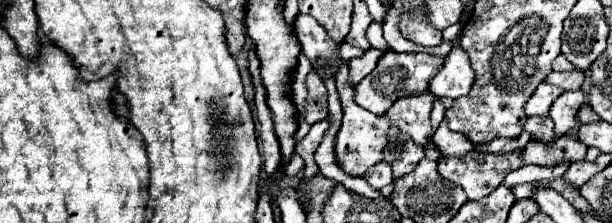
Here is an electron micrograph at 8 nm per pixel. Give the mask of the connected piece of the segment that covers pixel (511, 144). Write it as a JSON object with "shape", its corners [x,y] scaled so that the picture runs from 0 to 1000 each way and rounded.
{"shape":[[[853,587],[846,623],[807,623],[807,632],[801,632],[797,650],[784,650],[784,659],[778,659],[778,677],[820,695],[820,686],[827,686],[827,677],[843,677],[843,668],[856,659],[866,623],[869,623],[869,614],[866,614],[859,587]]]}

